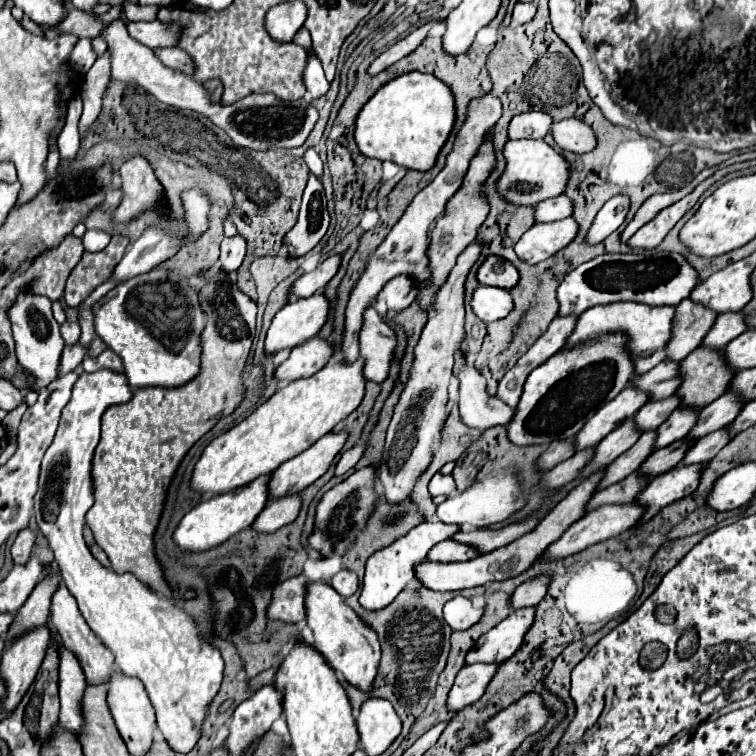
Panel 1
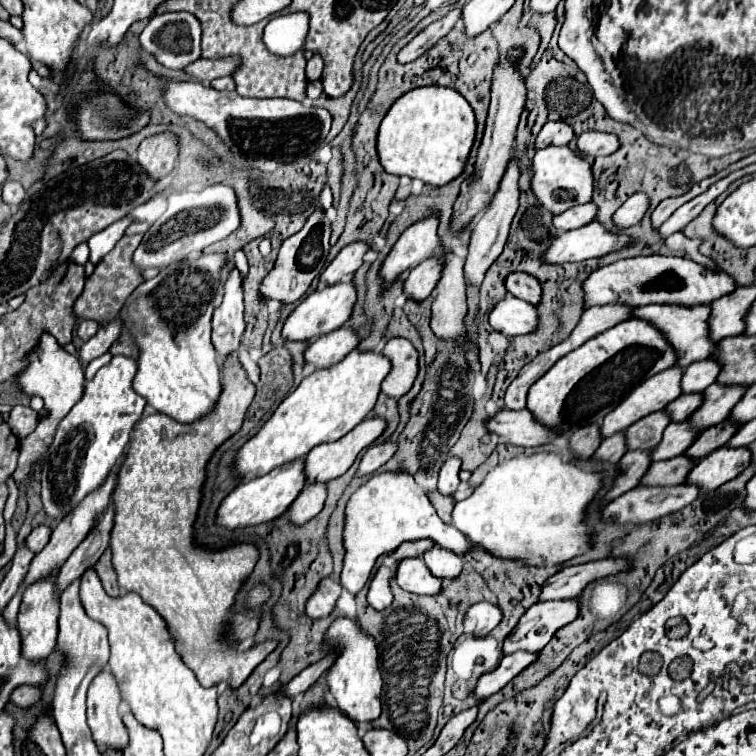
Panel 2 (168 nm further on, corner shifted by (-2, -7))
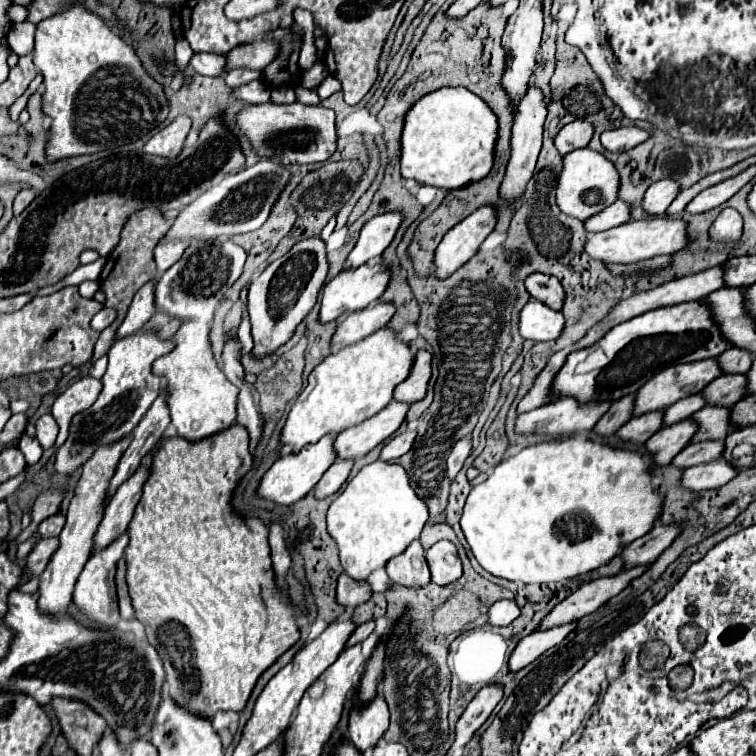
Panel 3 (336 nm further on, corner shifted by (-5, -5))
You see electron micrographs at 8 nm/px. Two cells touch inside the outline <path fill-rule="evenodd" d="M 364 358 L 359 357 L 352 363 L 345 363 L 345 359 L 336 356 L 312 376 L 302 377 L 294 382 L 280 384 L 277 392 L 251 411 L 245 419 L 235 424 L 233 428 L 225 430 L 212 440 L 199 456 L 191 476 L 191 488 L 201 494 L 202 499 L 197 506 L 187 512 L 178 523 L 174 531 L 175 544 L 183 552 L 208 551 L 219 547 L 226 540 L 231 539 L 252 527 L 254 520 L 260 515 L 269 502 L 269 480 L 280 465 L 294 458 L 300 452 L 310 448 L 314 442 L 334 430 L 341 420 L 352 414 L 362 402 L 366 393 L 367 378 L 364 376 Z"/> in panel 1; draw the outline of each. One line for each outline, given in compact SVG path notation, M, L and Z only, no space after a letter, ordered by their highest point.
M336 356L312 376L280 384L277 392L251 411L245 419L212 440L199 456L191 476L191 488L202 498L223 495L256 477L273 474L280 465L310 448L352 414L366 393L364 358L352 363Z
M271 475L256 477L252 482L235 488L223 495L211 496L209 499L202 498L197 506L187 512L184 518L178 523L174 531L173 539L175 544L183 552L208 551L213 547L219 547L226 540L231 539L245 530L252 527L254 520L260 515L269 502L269 480Z

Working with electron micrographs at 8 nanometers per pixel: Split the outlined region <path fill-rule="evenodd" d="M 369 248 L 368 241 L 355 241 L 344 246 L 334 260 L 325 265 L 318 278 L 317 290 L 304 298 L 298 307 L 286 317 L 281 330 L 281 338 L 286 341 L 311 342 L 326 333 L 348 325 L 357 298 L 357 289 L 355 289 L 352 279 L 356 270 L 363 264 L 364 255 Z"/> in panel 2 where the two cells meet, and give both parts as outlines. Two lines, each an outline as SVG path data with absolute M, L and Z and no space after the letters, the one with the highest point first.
M355 241L344 246L340 253L334 257L334 260L323 268L316 289L322 289L335 283L352 281L356 270L363 264L364 255L369 248L368 241Z
M352 281L335 283L310 293L310 295L304 298L298 307L286 317L286 321L284 321L281 330L281 338L286 339L286 341L311 342L322 335L326 335L326 333L348 325L357 298L356 293L357 289L355 289L355 285Z

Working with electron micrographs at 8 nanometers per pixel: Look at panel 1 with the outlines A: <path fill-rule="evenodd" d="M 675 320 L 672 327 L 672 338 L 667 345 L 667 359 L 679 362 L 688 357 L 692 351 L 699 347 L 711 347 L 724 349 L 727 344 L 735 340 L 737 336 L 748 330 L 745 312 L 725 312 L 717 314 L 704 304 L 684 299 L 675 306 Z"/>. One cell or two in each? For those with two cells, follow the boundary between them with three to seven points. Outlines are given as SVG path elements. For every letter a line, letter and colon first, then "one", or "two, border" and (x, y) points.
A: two, border (718, 315), (703, 337), (701, 346)

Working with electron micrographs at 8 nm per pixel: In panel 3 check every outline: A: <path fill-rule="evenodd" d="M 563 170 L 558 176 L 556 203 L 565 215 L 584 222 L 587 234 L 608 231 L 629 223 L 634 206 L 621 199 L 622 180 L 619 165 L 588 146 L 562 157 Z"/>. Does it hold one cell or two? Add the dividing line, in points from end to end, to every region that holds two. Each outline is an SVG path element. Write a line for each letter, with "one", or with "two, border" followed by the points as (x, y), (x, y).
A: two, border (620, 199), (602, 211), (584, 222)

